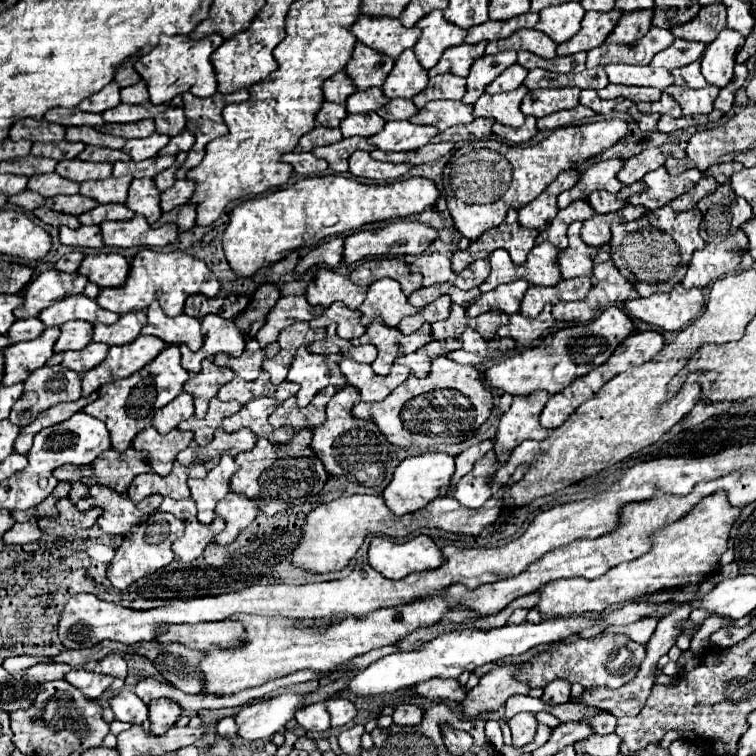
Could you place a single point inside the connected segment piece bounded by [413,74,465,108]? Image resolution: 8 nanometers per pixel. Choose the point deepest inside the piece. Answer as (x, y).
(448, 86)

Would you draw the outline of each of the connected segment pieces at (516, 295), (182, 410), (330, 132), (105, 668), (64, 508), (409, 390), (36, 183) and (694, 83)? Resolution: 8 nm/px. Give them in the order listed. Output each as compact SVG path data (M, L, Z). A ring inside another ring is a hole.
M515 280L515 282L509 282L509 284L501 284L495 290L481 294L481 298L467 308L467 316L475 318L475 316L491 312L491 310L501 310L505 314L515 314L515 312L519 312L519 306L521 306L521 300L523 300L527 288L529 288L529 284L525 280Z
M179 394L177 400L169 402L165 408L159 408L153 416L153 426L159 434L167 434L179 426L179 422L193 416L193 398L189 394Z
M317 126L299 140L295 152L311 152L315 146L327 146L327 144L335 144L339 140L341 140L341 130L339 128Z
M119 654L105 656L103 660L99 660L95 664L93 670L101 672L101 674L107 674L107 676L113 676L113 678L123 678L123 680L127 676L127 664L125 664L125 660Z
M69 498L57 500L57 510L59 510L57 518L41 518L39 520L39 528L45 534L51 534L51 536L73 536L79 530L91 528L97 522L97 518L101 516L99 508L89 510L89 512L79 512Z
M447 356L433 360L433 370L427 378L407 378L381 402L357 402L353 416L373 420L387 440L395 446L439 446L459 444L477 432L493 410L493 394L483 384L475 366L461 366Z
M55 172L31 176L29 182L27 182L27 188L33 190L33 192L39 192L45 198L57 196L57 194L77 194L79 192L77 182L71 182L71 180L63 178L63 176L57 176Z
M697 60L685 68L673 70L671 74L675 76L677 86L683 86L683 88L705 88L707 86L707 82L701 74L701 60Z

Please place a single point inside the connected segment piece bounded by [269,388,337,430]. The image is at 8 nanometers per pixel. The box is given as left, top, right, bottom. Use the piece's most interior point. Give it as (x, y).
(288, 413)

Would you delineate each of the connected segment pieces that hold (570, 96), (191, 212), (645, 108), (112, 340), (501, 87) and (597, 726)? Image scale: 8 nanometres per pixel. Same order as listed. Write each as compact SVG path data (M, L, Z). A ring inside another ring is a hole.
M551 88L551 90L531 90L521 102L521 112L525 116L543 118L547 114L575 108L579 104L579 88Z
M185 204L185 206L179 206L179 208L175 208L175 210L167 212L167 214L163 214L163 216L159 218L157 226L163 226L163 224L167 224L167 222L177 224L179 232L189 230L189 228L195 224L195 206Z
M663 92L661 100L657 102L645 102L645 104L639 104L637 106L639 112L655 112L655 114L669 114L671 118L677 118L681 116L681 108L677 108L677 102Z
M131 312L131 314L123 314L115 324L105 326L105 324L95 324L95 334L93 340L95 342L103 342L109 346L123 346L123 344L131 344L141 328L147 324L147 316L145 312Z
M513 64L513 66L509 66L505 72L501 72L501 74L485 88L485 92L487 92L487 94L499 94L499 92L505 92L505 90L515 90L515 88L519 88L519 86L523 84L525 76L527 76L527 70L521 68L519 64Z
M601 712L601 714L597 714L593 718L585 718L585 720L589 720L593 724L593 730L597 734L611 734L611 732L615 732L615 726L617 726L617 718L609 712Z

